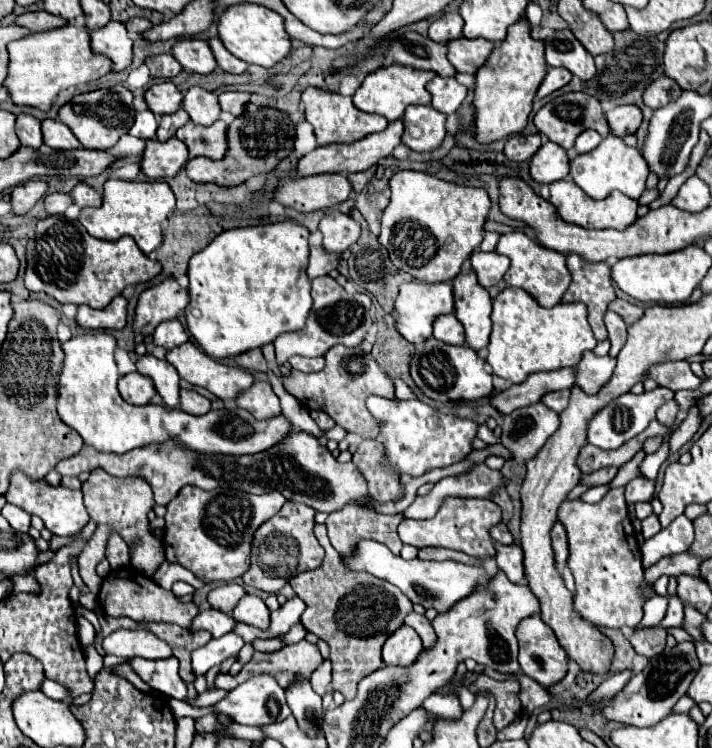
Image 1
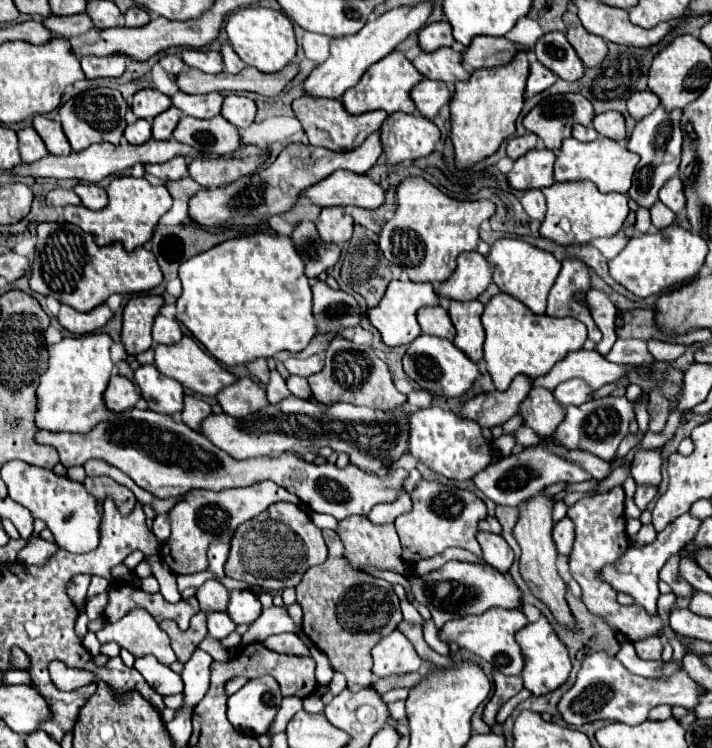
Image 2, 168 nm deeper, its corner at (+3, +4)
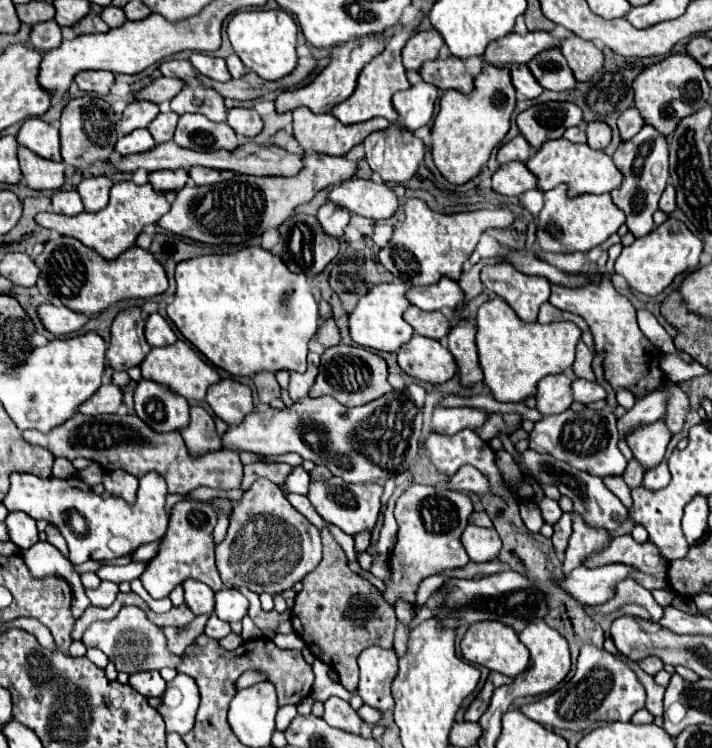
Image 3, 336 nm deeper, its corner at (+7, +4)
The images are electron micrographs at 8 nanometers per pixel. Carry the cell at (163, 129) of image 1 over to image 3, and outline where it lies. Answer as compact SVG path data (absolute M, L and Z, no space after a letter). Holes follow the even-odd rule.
M165 112L165 114L159 114L149 126L147 130L151 132L151 136L155 138L157 144L161 142L169 142L175 134L175 126L177 126L177 120L179 116L175 112Z

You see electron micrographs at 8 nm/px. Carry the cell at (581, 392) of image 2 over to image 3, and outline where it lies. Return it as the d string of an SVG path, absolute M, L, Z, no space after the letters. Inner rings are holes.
M577 378L571 388L573 388L575 400L581 402L581 404L589 404L589 402L597 402L597 400L607 400L607 390L601 384L597 384L597 382L587 382L587 380Z

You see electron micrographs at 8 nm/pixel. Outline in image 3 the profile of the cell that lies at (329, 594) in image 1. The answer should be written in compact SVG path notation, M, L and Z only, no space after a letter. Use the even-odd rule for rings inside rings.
M329 528L321 530L321 540L323 560L309 576L305 576L303 590L297 594L291 610L291 624L315 658L329 664L339 674L339 682L349 692L355 692L357 656L369 646L393 648L397 618L395 610L381 600L381 592L371 582L347 568L347 556L335 542Z

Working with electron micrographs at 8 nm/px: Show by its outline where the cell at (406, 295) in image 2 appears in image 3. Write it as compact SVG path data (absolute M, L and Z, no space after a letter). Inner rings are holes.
M391 282L391 284L375 284L367 290L367 294L357 302L355 310L349 314L349 334L355 344L363 348L373 348L379 352L395 352L401 344L409 342L413 336L413 328L403 320L405 308L411 304L405 300L409 284Z

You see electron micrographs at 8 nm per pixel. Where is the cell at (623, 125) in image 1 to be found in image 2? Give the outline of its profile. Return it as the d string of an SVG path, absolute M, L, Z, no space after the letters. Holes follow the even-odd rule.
M603 112L593 118L593 126L601 136L613 138L617 142L627 140L627 128L625 128L625 118L621 112Z

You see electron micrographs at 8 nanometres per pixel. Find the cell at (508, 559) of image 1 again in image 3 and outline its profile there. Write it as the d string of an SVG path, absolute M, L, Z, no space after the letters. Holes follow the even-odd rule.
M469 524L463 530L461 544L473 562L491 562L501 550L501 540L495 528L481 528L475 524Z

